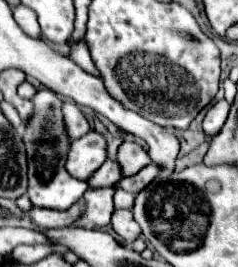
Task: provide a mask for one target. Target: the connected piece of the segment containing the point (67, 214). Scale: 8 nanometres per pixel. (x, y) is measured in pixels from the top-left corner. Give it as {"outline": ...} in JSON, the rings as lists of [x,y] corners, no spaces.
{"outline":[[[78,201],[78,203],[74,203],[74,205],[72,205],[70,209],[66,209],[66,211],[34,207],[30,213],[32,213],[32,221],[36,221],[36,225],[46,227],[46,229],[62,229],[62,227],[68,227],[68,225],[72,225],[74,221],[80,219],[82,207],[84,207],[84,201]]]}

